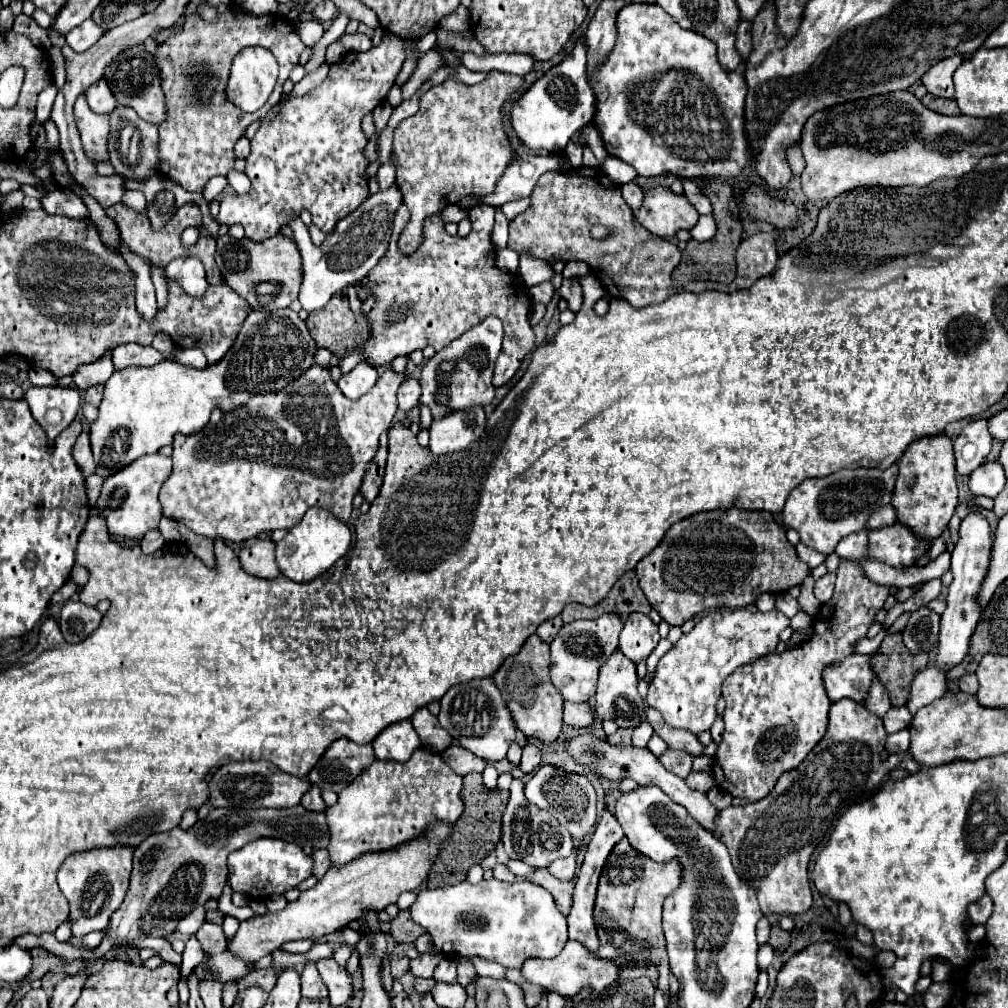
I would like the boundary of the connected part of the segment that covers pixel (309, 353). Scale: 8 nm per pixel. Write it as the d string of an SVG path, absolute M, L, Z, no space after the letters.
M277 309L277 311L251 311L247 319L241 325L241 331L237 333L231 349L225 353L225 357L213 365L207 365L205 369L185 367L175 361L161 361L153 367L125 367L117 369L109 381L105 383L103 401L99 407L99 417L95 423L91 423L91 449L97 463L97 475L109 477L117 473L119 469L127 467L135 459L143 455L157 453L163 445L173 443L175 433L195 435L205 429L209 423L209 417L213 409L219 409L223 415L233 413L239 405L233 399L233 395L259 395L269 391L281 391L289 383L293 383L299 375L303 375L313 363L315 363L315 351L317 343L309 335L309 329L305 321L299 319L299 315L291 309Z

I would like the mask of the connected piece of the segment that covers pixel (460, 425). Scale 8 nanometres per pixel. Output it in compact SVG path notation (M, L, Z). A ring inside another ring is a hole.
M479 407L477 411L457 411L457 415L445 415L445 419L433 421L429 451L435 457L457 453L475 443L485 429L485 413Z

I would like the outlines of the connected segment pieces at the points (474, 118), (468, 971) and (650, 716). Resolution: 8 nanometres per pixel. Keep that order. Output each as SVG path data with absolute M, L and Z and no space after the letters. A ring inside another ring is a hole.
M489 71L477 85L465 85L451 77L427 89L419 99L419 111L395 127L397 187L411 213L409 229L399 237L403 253L413 253L419 247L423 219L461 199L481 199L495 191L497 181L515 159L515 149L503 129L503 105L519 91L525 91L525 77L511 73Z
M453 957L455 959L455 963L457 963L457 975L459 975L459 983L465 987L469 981L471 981L471 977L475 975L475 969L473 969L473 965L465 959L465 957Z
M647 709L647 721L653 727L653 731L667 743L669 749L681 749L693 757L703 753L703 745L699 743L699 739L695 735L689 735L689 731L673 731L669 725L663 723L663 719L657 711Z

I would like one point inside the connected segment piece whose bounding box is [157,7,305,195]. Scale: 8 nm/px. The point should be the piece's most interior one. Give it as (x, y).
(196, 146)

